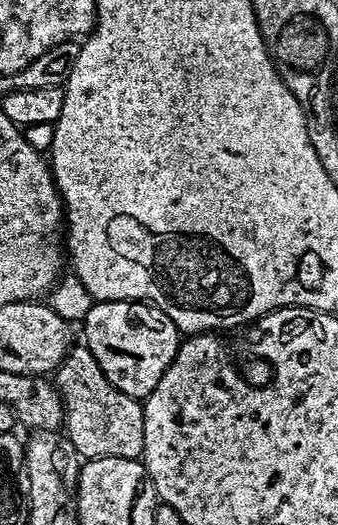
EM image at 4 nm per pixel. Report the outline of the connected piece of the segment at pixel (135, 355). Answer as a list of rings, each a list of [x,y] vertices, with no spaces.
[[[95,302],[84,319],[86,326],[85,341],[90,347],[92,356],[96,356],[96,364],[108,376],[108,380],[120,392],[124,392],[133,398],[144,400],[160,384],[160,376],[172,364],[180,345],[180,332],[176,324],[172,324],[170,317],[160,308],[156,308],[149,302]]]

